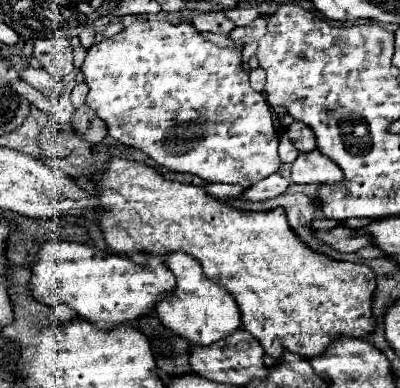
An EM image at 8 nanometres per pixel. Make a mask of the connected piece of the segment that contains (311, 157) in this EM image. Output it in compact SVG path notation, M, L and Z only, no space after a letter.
M319 149L299 153L291 165L291 179L295 183L339 183L343 177L337 163L325 157Z

